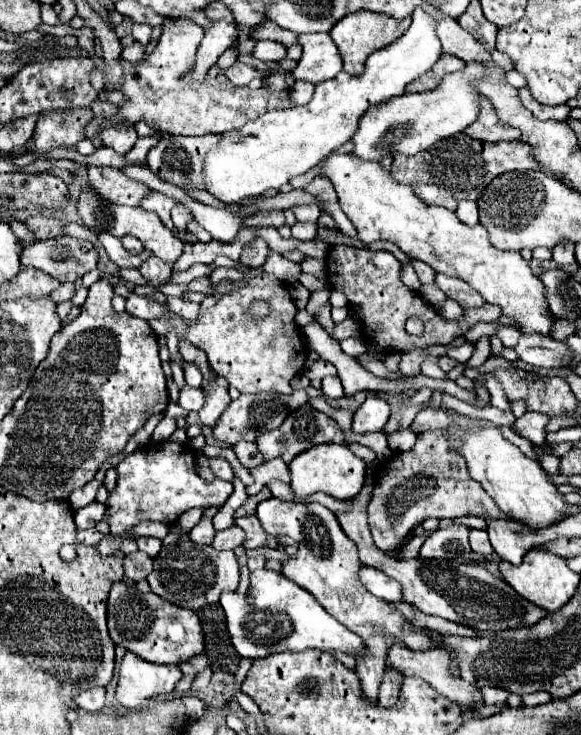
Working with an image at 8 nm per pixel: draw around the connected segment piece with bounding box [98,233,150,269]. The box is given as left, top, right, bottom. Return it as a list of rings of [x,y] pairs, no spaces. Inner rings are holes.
[[[100,233],[98,239],[102,241],[108,257],[110,257],[120,269],[138,269],[138,267],[150,257],[148,251],[142,251],[140,255],[130,255],[130,253],[122,247],[120,239],[114,237],[114,235],[110,235],[110,233]]]

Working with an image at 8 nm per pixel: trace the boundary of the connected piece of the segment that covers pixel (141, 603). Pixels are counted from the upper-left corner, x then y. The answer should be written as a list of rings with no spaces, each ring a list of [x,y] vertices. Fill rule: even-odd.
[[[114,583],[108,597],[108,631],[116,645],[140,655],[150,663],[180,665],[204,653],[204,635],[194,611],[176,607],[156,593],[140,593],[132,583]]]

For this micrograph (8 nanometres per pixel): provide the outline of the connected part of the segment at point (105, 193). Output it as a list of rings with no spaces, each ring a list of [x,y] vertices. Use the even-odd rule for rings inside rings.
[[[88,167],[88,183],[102,199],[114,205],[136,207],[150,191],[144,183],[132,181],[120,169],[112,167]]]

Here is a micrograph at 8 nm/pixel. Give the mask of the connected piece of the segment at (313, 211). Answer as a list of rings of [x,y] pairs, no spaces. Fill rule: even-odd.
[[[300,205],[300,207],[292,207],[292,211],[298,221],[316,221],[322,213],[318,205]]]

